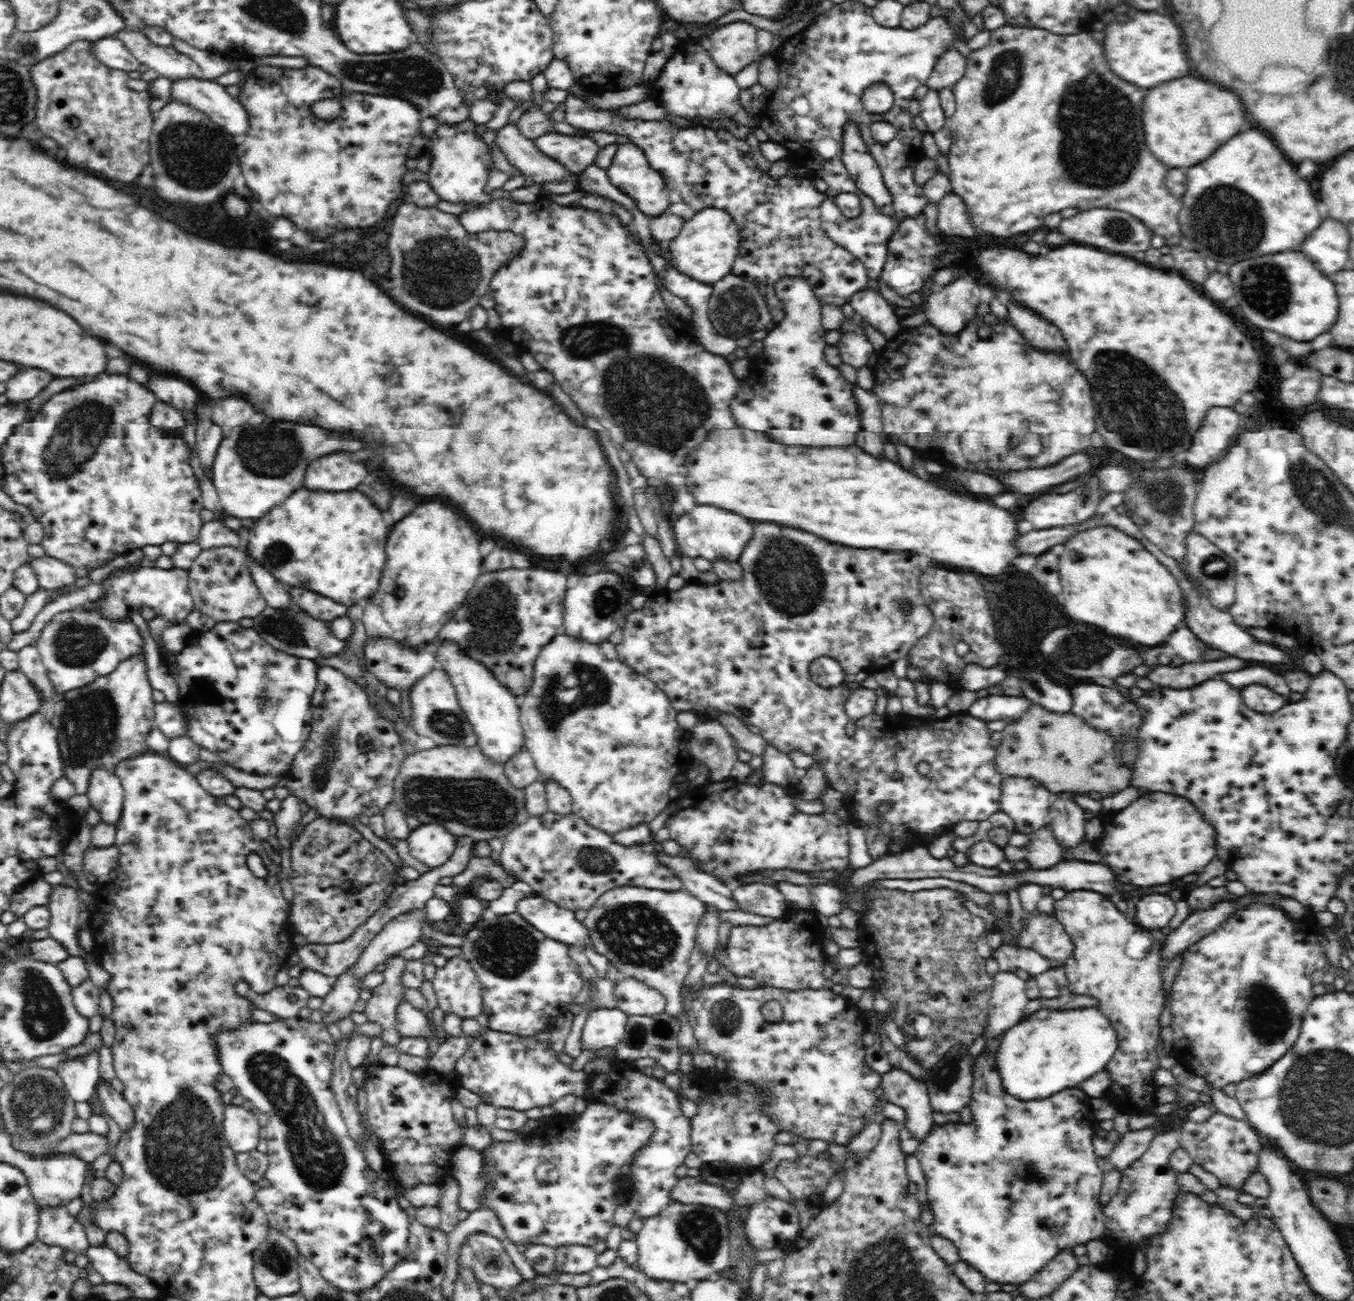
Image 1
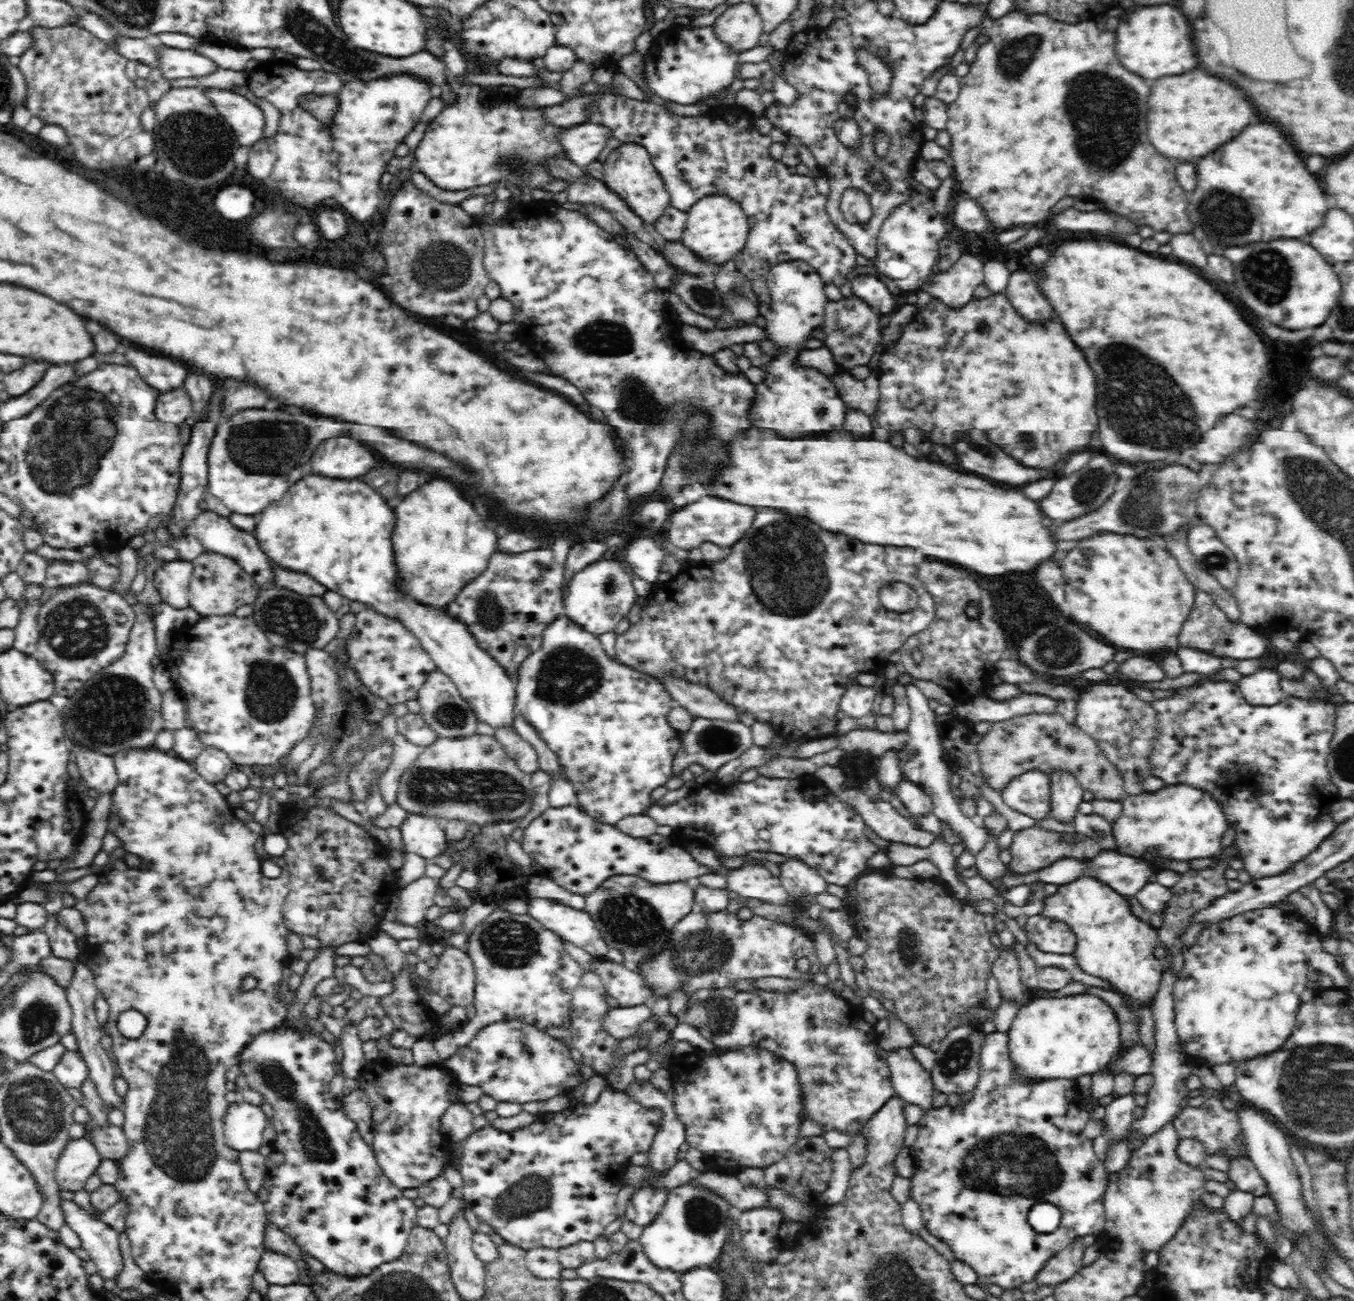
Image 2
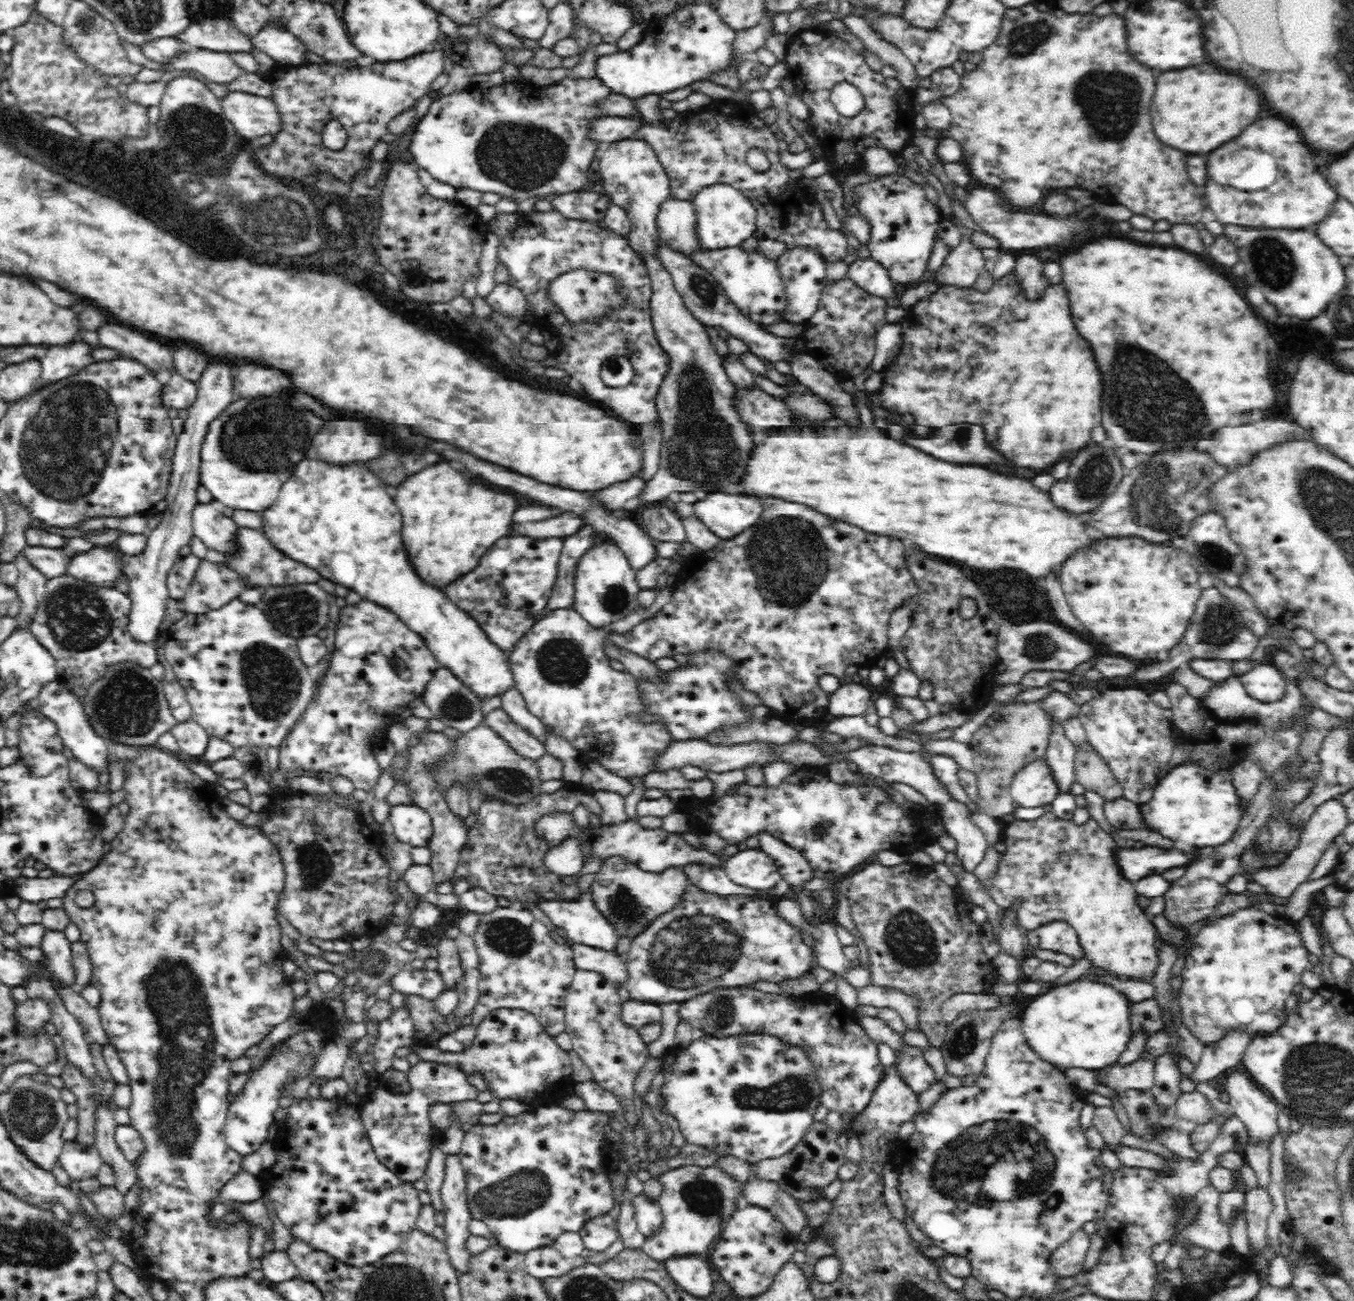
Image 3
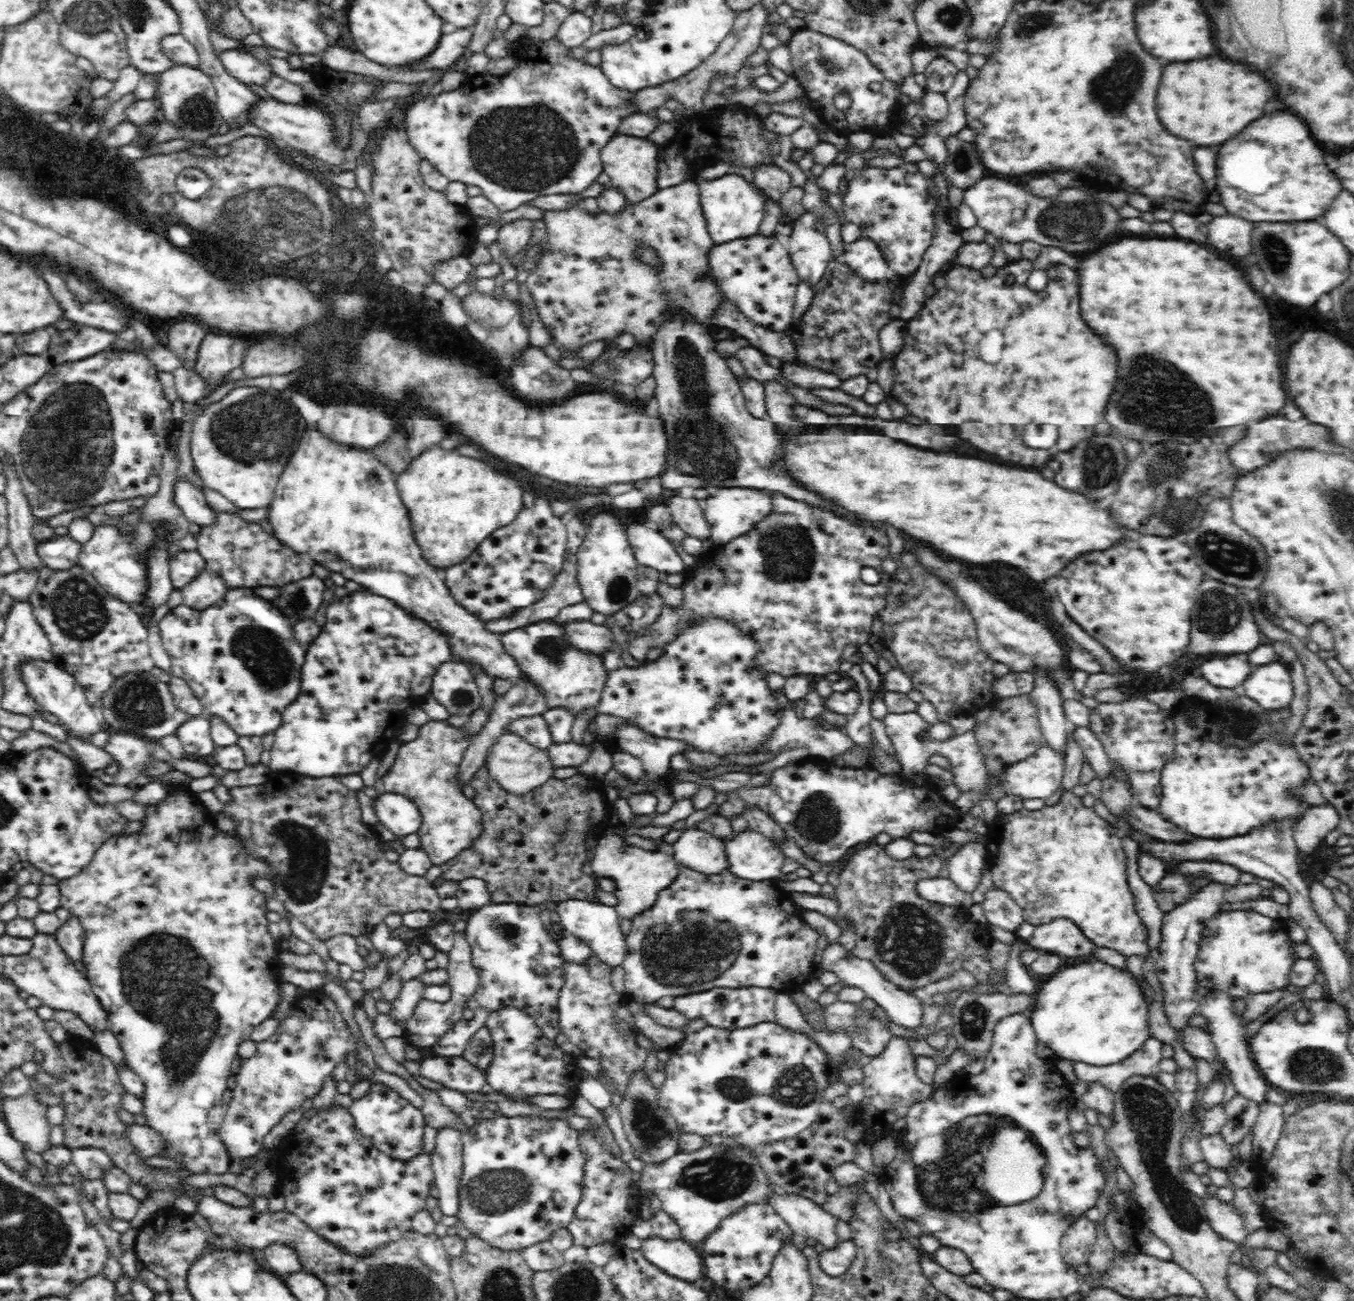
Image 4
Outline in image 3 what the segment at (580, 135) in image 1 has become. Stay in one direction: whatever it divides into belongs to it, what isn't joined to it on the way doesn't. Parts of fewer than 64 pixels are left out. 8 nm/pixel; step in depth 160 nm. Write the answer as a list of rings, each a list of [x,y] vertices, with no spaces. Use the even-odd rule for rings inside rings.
[[[600,117],[595,122],[591,135],[598,142],[614,142],[620,139],[632,139],[636,130],[640,130],[644,123],[636,117]]]

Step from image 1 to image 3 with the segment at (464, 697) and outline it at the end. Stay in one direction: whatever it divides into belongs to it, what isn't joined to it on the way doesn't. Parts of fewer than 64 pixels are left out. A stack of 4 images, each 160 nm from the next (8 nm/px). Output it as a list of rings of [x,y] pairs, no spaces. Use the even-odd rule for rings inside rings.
[[[302,458],[288,482],[282,484],[276,502],[260,513],[262,531],[276,548],[290,558],[312,566],[324,579],[357,592],[362,599],[388,607],[413,631],[423,635],[441,666],[454,672],[478,697],[501,696],[515,684],[509,651],[504,651],[492,641],[480,623],[460,609],[442,587],[432,585],[418,574],[402,542],[402,513],[393,496],[388,494],[387,482],[366,468],[366,462],[356,464],[362,466],[330,466],[330,462],[318,458]]]

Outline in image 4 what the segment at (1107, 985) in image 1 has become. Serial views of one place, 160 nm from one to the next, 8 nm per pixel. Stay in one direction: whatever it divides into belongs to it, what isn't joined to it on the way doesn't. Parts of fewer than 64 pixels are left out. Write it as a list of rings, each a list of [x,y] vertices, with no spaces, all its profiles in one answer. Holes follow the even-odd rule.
[[[1064,791],[1054,806],[1044,806],[1040,810],[1028,810],[1028,808],[1022,808],[1018,812],[1012,812],[1012,814],[997,813],[993,817],[989,824],[990,832],[985,834],[985,848],[988,854],[990,867],[992,871],[992,879],[994,886],[1002,888],[1014,897],[1014,900],[1022,907],[1023,917],[1026,922],[1030,922],[1036,926],[1043,925],[1050,922],[1055,918],[1068,918],[1076,923],[1084,931],[1084,935],[1090,939],[1093,943],[1096,943],[1098,947],[1106,947],[1116,952],[1120,952],[1126,958],[1130,956],[1143,956],[1146,958],[1149,952],[1149,946],[1147,945],[1147,928],[1142,922],[1140,915],[1136,912],[1136,900],[1134,900],[1134,894],[1128,886],[1128,880],[1126,880],[1126,864],[1124,864],[1124,852],[1122,852],[1122,838],[1118,831],[1104,818],[1100,818],[1094,811],[1094,808],[1090,806],[1084,806],[1082,804],[1082,797],[1078,797],[1072,793],[1072,791]]]

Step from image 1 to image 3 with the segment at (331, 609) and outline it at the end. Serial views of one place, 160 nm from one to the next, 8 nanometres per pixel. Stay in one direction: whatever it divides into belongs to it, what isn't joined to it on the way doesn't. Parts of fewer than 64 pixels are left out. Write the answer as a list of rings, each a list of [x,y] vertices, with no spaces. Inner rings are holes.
[[[236,527],[232,549],[228,554],[223,554],[223,564],[232,569],[244,585],[252,586],[254,584],[254,586],[270,588],[272,586],[316,583],[320,578],[320,574],[316,570],[312,570],[310,566],[304,566],[304,564],[288,558],[280,550],[276,550],[268,542],[268,537],[262,529]]]

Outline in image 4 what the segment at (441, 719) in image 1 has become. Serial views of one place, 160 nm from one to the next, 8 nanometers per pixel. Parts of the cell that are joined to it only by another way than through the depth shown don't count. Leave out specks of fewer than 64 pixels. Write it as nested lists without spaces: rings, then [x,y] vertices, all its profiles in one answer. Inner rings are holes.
[[[448,661],[438,666],[432,682],[430,693],[450,716],[470,716],[482,705],[480,689],[466,661]]]

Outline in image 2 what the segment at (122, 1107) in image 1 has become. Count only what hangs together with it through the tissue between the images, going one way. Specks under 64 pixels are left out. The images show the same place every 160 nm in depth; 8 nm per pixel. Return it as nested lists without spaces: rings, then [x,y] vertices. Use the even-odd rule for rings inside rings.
[[[82,960],[74,962],[73,975],[68,988],[66,988],[67,1001],[72,1009],[72,1032],[76,1036],[76,1046],[78,1052],[82,1054],[86,1066],[88,1066],[89,1075],[92,1081],[96,1083],[96,1089],[100,1093],[100,1097],[108,1103],[110,1108],[122,1108],[122,1098],[120,1098],[113,1087],[113,1080],[116,1078],[115,1074],[115,1059],[102,1046],[102,1037],[105,1033],[102,1031],[100,1022],[96,1019],[96,1011],[94,1009],[94,1001],[98,997],[102,997],[100,991],[94,982],[93,972],[90,970],[88,964],[84,964]]]

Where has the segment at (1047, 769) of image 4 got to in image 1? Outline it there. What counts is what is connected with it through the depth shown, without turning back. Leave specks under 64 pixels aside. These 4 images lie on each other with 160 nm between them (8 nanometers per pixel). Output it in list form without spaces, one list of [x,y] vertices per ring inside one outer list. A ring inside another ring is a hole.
[[[1004,777],[1001,784],[1001,811],[1015,823],[1016,832],[1029,835],[1048,827],[1053,792],[1034,778]]]

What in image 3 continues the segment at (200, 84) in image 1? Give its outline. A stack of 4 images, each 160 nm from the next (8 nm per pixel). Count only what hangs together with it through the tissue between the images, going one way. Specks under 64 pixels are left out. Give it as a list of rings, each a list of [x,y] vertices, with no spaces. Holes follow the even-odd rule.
[[[235,91],[226,94],[221,102],[225,117],[244,140],[256,141],[264,134],[280,134],[284,128],[272,97]]]

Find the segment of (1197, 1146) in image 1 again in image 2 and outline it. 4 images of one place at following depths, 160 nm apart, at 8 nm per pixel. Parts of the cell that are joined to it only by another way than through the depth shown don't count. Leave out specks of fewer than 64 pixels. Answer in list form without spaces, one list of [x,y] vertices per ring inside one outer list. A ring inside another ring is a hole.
[[[1211,1097],[1206,1098],[1200,1106],[1185,1104],[1171,1120],[1171,1123],[1175,1128],[1177,1139],[1196,1137],[1206,1143],[1208,1154],[1223,1152],[1227,1160],[1230,1160],[1233,1156],[1242,1155],[1242,1150],[1238,1147],[1238,1142],[1242,1140],[1241,1128],[1235,1111],[1226,1109],[1221,1102],[1222,1099]]]

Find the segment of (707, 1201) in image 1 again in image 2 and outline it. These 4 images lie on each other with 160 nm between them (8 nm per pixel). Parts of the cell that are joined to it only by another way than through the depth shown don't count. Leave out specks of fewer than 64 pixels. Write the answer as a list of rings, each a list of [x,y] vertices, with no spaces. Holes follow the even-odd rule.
[[[708,1169],[693,1178],[691,1182],[704,1185],[715,1190],[716,1193],[724,1195],[730,1206],[737,1207],[742,1211],[752,1208],[776,1209],[763,1184],[755,1186],[754,1184],[744,1184],[735,1175],[720,1172],[718,1169]]]

